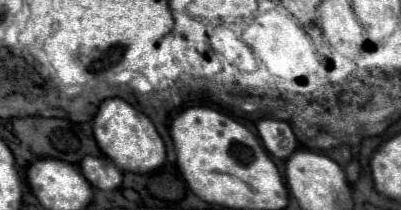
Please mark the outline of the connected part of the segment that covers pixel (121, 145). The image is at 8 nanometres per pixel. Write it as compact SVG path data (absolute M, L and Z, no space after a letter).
M105 99L99 105L99 111L93 119L93 135L97 139L97 145L101 151L121 169L131 173L149 173L163 165L165 161L165 145L159 133L155 131L153 123L139 115L129 103L123 99Z

